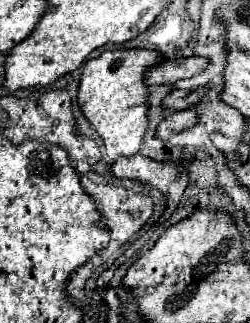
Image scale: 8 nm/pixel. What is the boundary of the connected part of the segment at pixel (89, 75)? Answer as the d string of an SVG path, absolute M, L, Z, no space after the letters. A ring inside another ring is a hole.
M120 48L106 50L96 58L90 58L84 66L78 90L78 104L94 130L102 136L108 150L108 160L118 156L130 156L140 150L142 138L148 130L148 84L146 72L166 62L166 56L156 50L144 48Z

